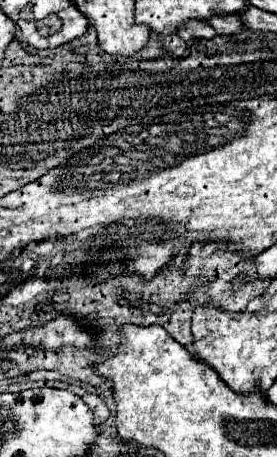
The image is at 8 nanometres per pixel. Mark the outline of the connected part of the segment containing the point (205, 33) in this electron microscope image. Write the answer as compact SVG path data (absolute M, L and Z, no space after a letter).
M188 23L186 27L182 27L182 31L176 33L180 39L212 39L216 35L216 31L208 25L208 23Z

